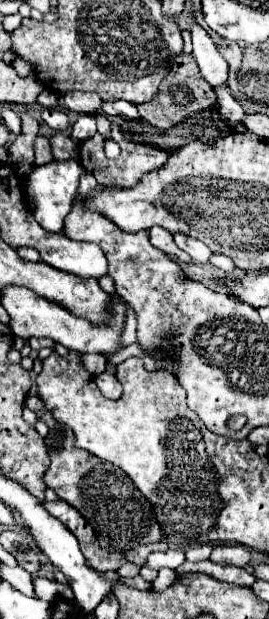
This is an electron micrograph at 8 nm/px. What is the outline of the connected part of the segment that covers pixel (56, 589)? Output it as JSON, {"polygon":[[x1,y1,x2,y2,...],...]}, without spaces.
{"polygon":[[34,578,34,594,38,600,46,600,50,602,54,596,62,596,66,600,72,600,72,590,66,588,64,584,58,584,56,580,48,580,48,578]]}

